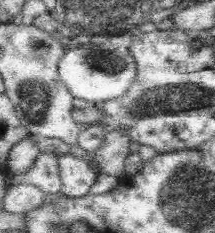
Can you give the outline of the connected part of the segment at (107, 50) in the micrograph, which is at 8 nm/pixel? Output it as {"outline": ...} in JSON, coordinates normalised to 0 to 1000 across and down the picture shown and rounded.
{"outline":[[[484,163],[414,172],[405,189],[312,215],[270,270],[274,343],[349,421],[428,446],[563,412],[591,395],[633,309],[633,270],[600,227],[600,197],[544,189],[544,172],[516,185],[512,163]]]}

